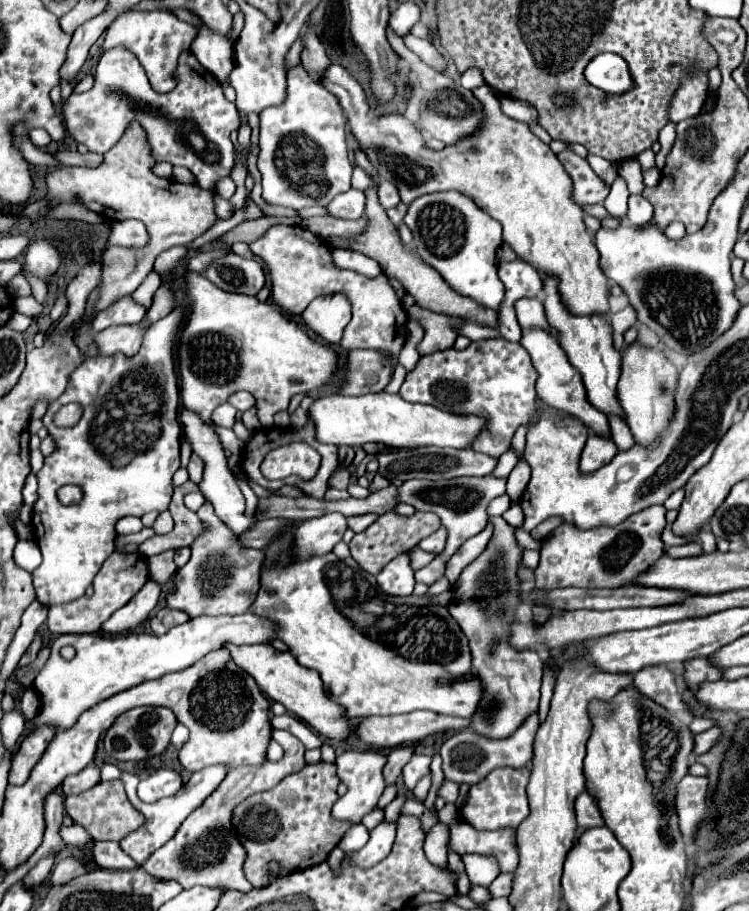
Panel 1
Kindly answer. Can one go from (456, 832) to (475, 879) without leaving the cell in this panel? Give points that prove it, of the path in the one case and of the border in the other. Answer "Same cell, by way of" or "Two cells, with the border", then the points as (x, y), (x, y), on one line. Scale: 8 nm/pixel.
Two cells, with the border (462, 858), (464, 855), (467, 854), (494, 856), (498, 860), (500, 874)

